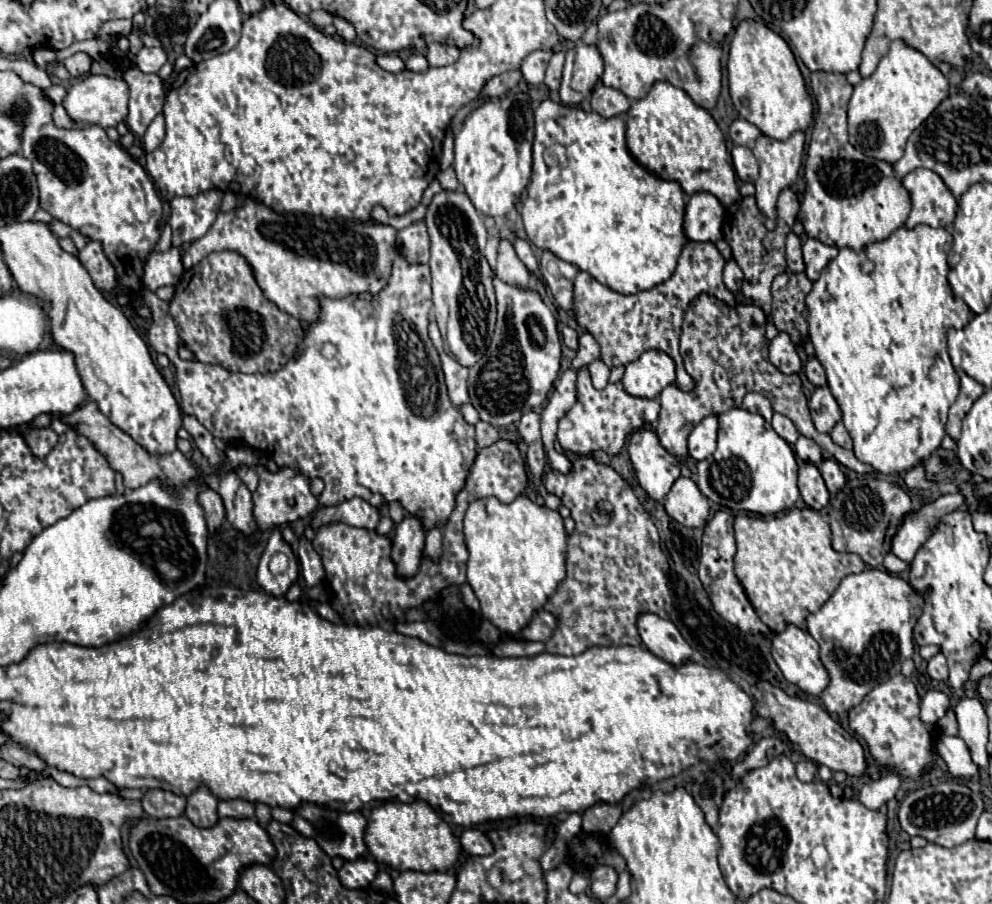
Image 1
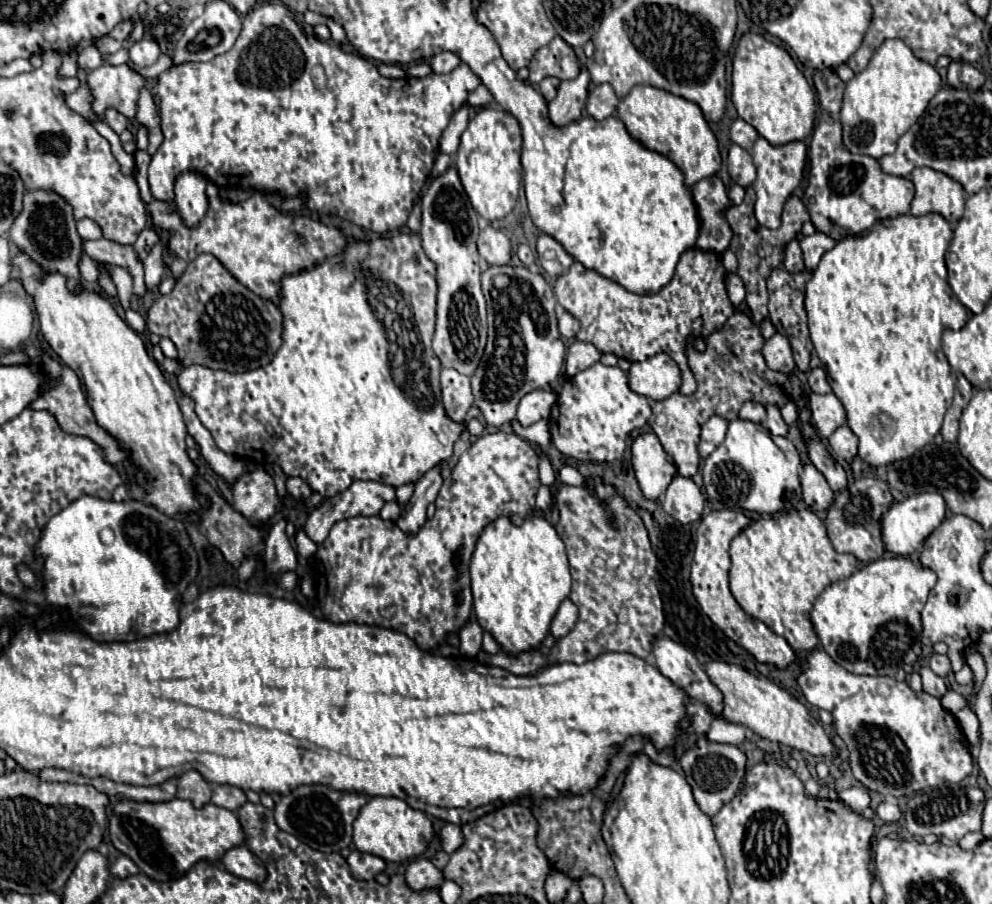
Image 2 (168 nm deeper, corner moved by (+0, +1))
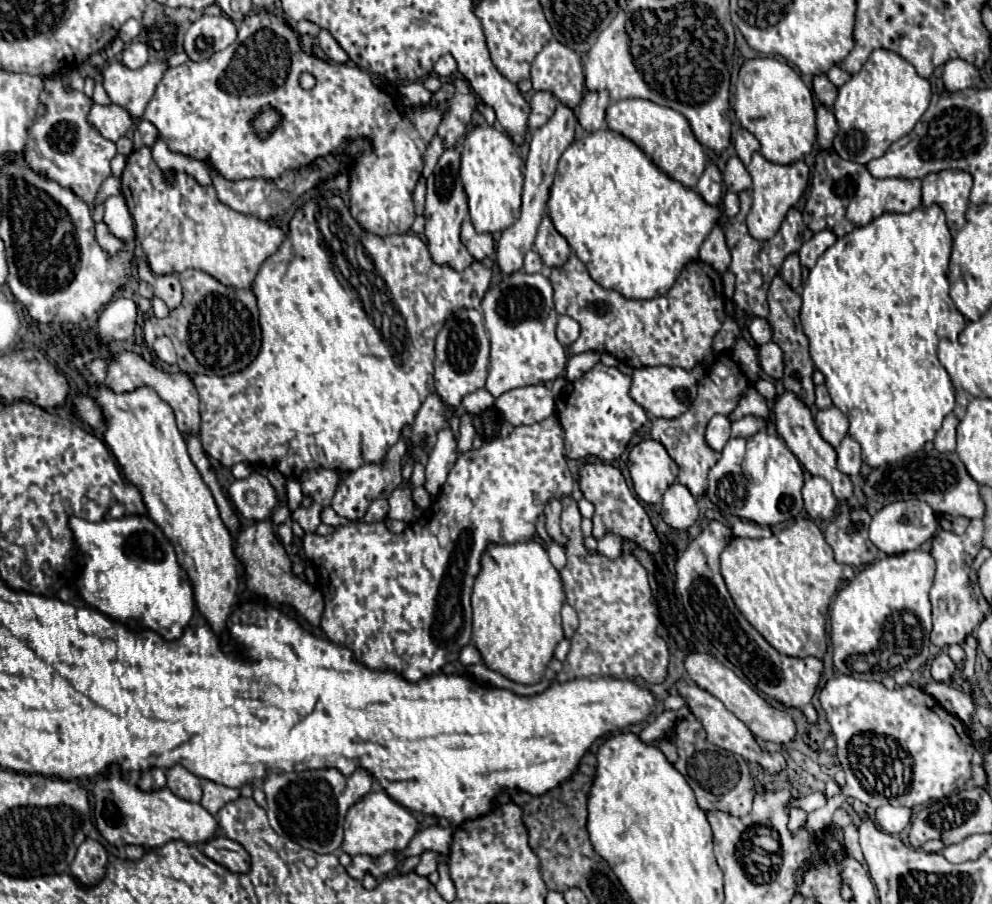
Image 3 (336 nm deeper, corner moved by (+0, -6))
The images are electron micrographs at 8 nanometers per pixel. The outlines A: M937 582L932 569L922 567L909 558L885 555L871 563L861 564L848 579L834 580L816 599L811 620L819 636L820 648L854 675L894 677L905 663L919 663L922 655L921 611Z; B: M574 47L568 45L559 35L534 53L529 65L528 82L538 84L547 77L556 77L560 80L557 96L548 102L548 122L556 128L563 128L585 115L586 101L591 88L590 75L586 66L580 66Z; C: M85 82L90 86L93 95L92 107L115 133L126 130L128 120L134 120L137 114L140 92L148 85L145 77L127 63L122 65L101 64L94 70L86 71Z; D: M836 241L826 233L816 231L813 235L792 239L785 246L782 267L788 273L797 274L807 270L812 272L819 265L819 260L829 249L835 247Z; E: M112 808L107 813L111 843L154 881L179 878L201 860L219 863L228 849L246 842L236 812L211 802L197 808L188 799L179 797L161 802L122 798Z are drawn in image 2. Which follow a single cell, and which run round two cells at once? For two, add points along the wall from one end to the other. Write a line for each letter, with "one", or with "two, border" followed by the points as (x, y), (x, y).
A: one
B: two, border (581, 66), (576, 77), (560, 80)
C: two, border (103, 118), (104, 111), (111, 106), (128, 119)
D: two, border (799, 238), (803, 264), (806, 269)
E: one

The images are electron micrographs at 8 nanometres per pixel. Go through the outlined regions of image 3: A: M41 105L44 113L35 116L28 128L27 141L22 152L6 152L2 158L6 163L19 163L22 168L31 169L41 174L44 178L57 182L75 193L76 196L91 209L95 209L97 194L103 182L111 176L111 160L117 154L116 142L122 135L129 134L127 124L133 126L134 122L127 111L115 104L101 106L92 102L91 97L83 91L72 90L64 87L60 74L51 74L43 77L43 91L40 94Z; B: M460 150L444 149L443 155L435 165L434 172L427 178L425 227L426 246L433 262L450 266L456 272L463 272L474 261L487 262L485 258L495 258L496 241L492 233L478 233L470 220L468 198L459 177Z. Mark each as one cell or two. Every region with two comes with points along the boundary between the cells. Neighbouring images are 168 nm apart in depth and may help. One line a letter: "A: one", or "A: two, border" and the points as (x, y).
A: two, border (92, 102), (86, 114), (88, 123), (104, 137), (115, 143)
B: two, border (469, 217), (460, 226), (460, 240), (475, 260)

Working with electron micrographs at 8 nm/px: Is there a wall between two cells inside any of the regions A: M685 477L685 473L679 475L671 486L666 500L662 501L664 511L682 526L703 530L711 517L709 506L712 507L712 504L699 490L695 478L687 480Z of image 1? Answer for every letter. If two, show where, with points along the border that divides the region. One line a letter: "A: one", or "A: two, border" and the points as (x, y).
A: one

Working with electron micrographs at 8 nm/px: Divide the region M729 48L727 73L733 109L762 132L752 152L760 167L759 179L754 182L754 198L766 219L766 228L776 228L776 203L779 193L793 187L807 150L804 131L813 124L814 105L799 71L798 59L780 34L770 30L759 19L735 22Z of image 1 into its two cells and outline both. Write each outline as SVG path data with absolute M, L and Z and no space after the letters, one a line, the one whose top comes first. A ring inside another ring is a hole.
M742 19L742 21L735 22L733 34L727 73L729 73L728 88L733 102L732 106L738 116L757 126L762 135L775 140L787 140L793 132L806 131L811 128L815 117L813 99L806 90L805 80L797 66L798 59L793 56L786 40L780 34L770 30L766 23L759 19Z
M804 131L793 132L787 140L775 140L769 138L769 136L761 135L752 148L760 167L759 179L754 182L756 188L754 198L757 201L758 208L765 216L768 230L776 228L776 203L778 203L779 193L787 187L793 187L800 171L803 170L803 161L807 150L805 136Z

